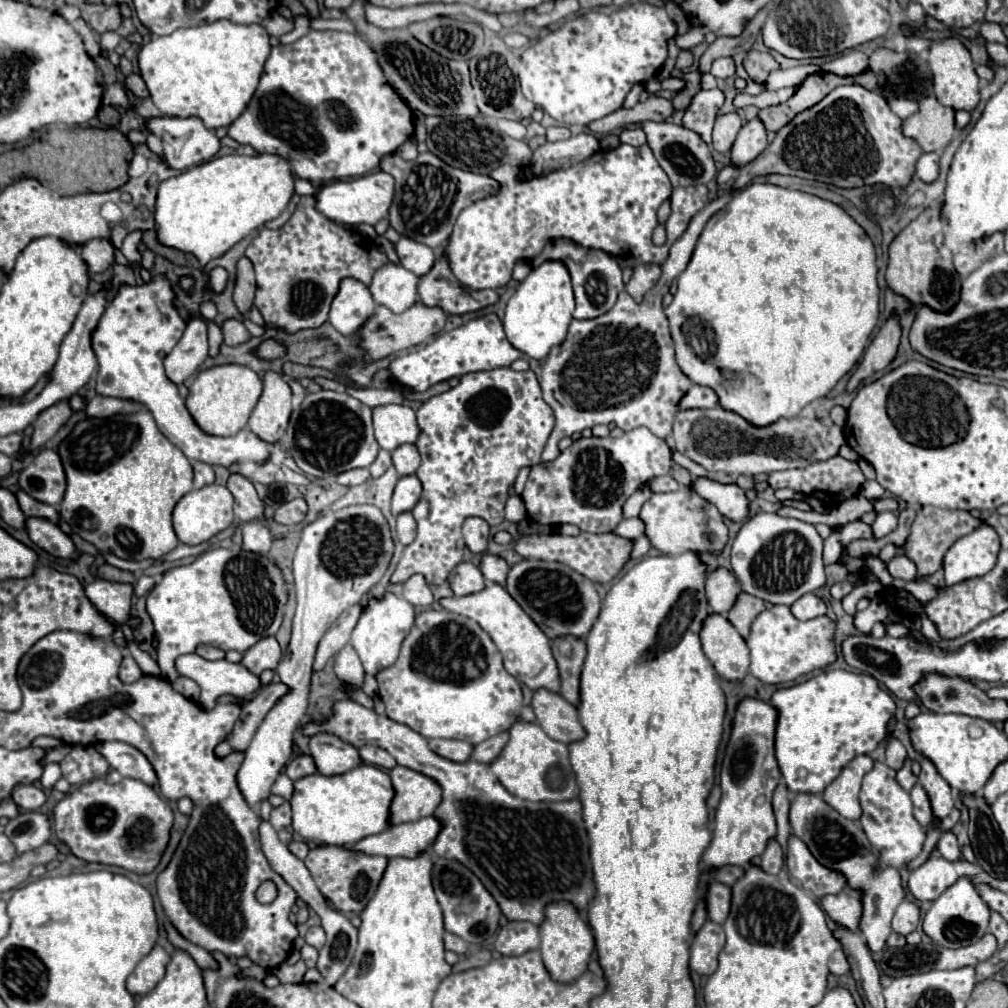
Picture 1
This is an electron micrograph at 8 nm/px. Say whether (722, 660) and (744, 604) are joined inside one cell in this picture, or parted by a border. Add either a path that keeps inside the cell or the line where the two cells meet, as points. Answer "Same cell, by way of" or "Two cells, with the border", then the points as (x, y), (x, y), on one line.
Two cells, with the border (726, 614), (727, 619), (731, 622), (731, 625), (733, 625), (733, 627), (735, 627), (735, 629), (739, 632), (739, 635), (741, 637), (746, 638)

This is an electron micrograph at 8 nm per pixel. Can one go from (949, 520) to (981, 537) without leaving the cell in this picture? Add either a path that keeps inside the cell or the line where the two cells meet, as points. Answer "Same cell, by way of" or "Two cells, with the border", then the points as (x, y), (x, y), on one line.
Two cells, with the border (942, 567), (944, 554), (951, 548), (951, 545), (959, 537), (972, 533), (977, 527), (979, 527), (979, 525), (982, 525)

